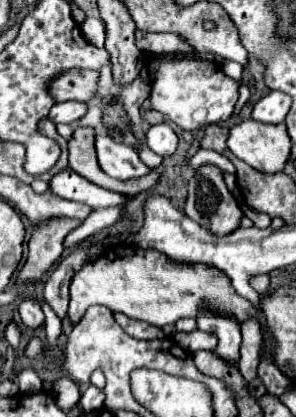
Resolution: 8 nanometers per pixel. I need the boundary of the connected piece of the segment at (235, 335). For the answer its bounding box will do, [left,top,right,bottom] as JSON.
[196,309,242,365]

